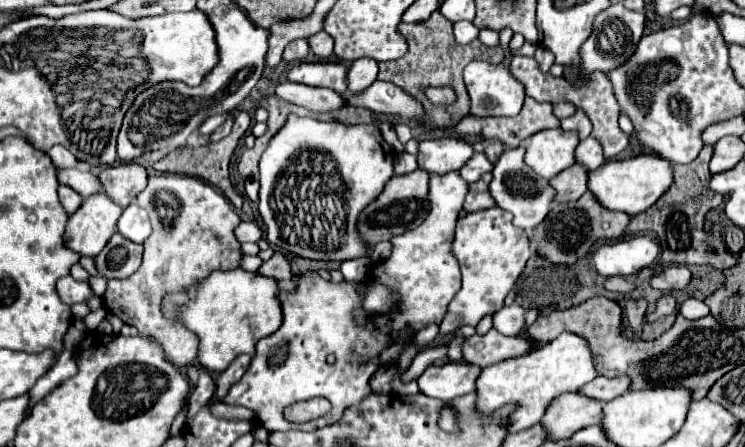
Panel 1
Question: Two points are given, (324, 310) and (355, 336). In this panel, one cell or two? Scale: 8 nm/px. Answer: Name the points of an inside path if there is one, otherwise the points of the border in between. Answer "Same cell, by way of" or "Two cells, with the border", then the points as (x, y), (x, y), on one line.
Same cell, by way of (333, 332)

